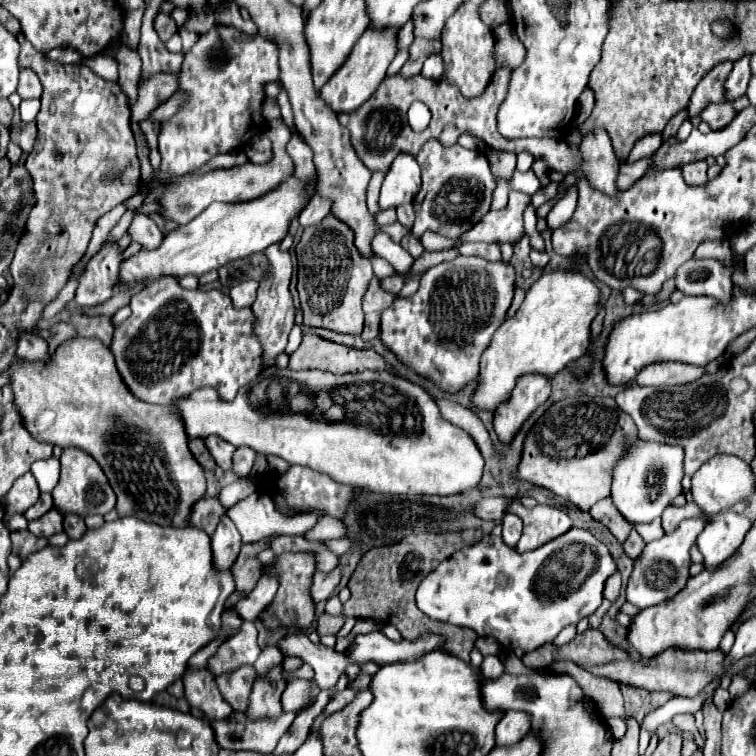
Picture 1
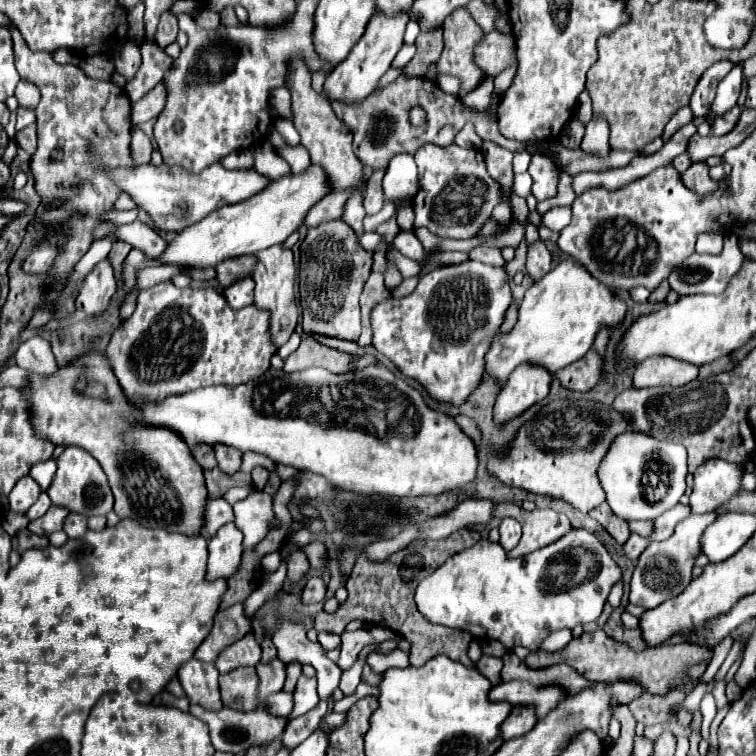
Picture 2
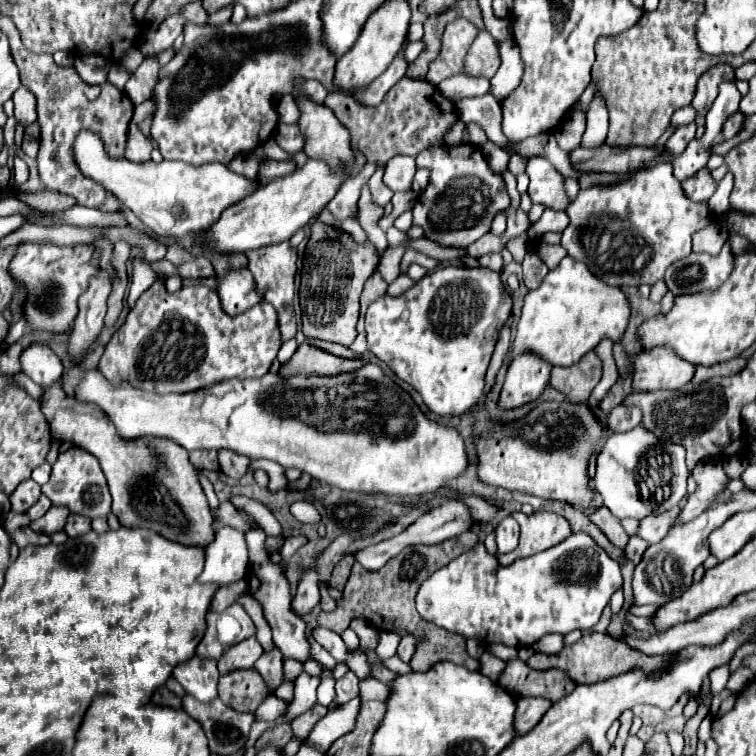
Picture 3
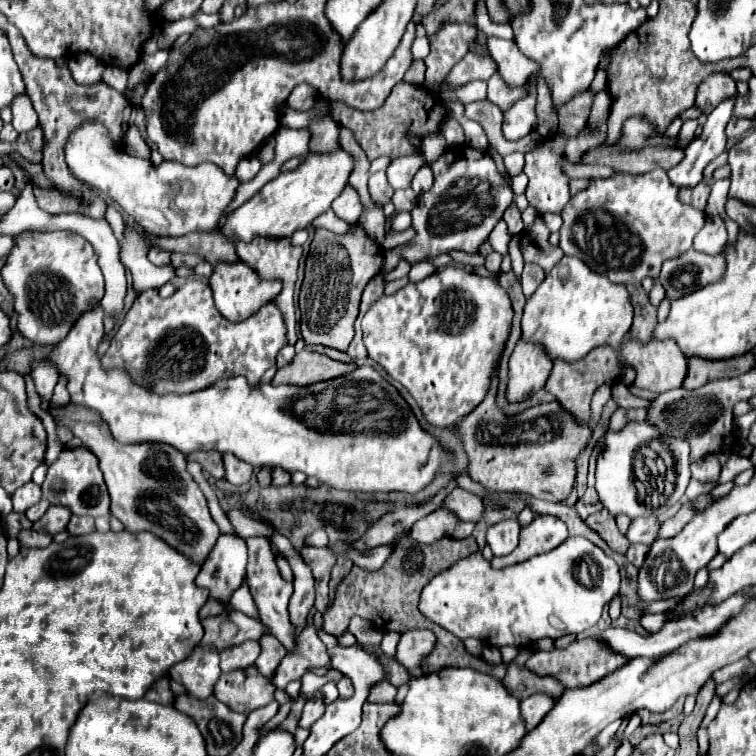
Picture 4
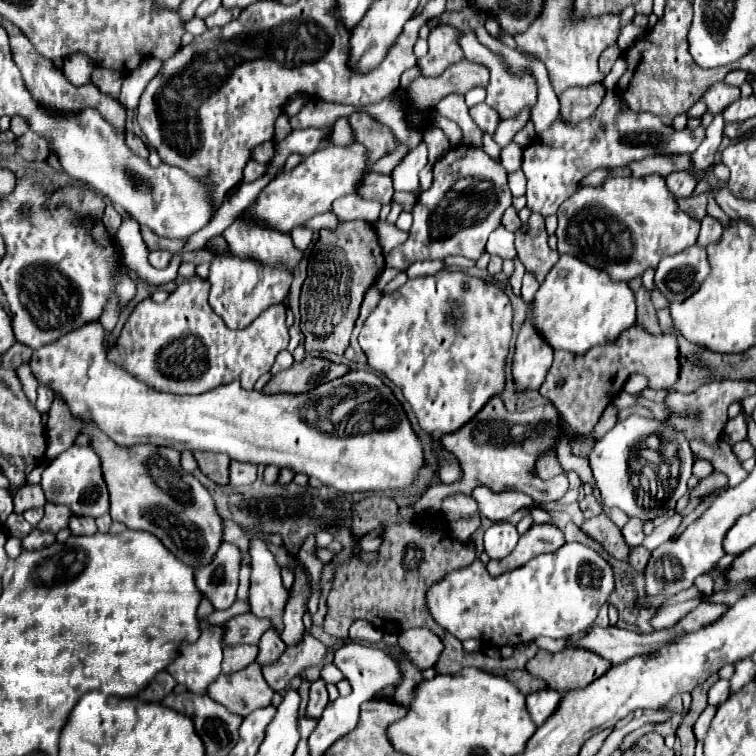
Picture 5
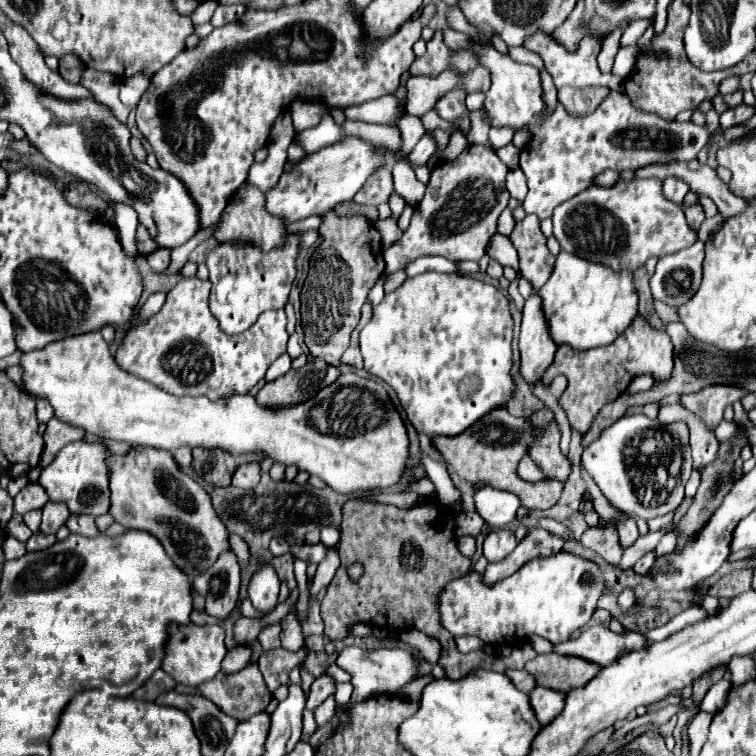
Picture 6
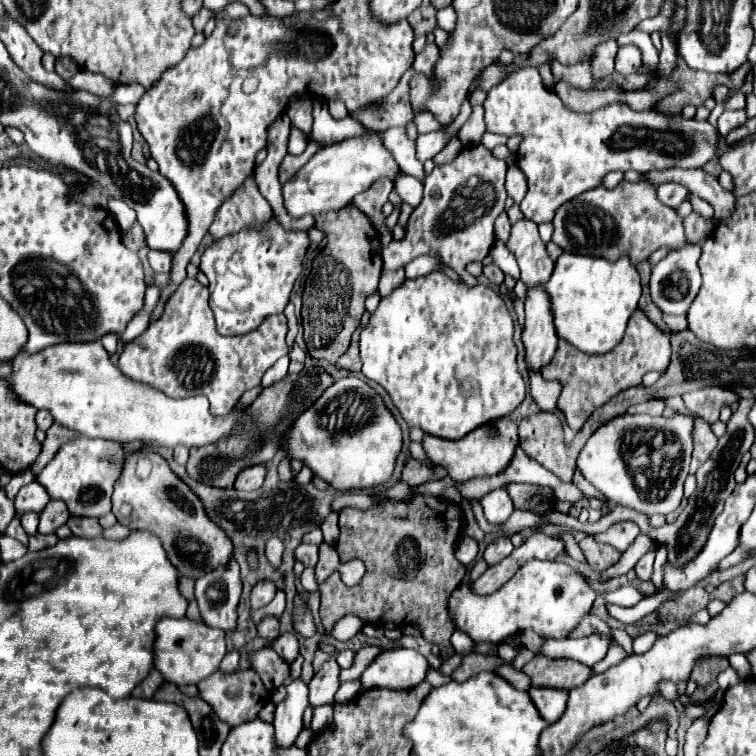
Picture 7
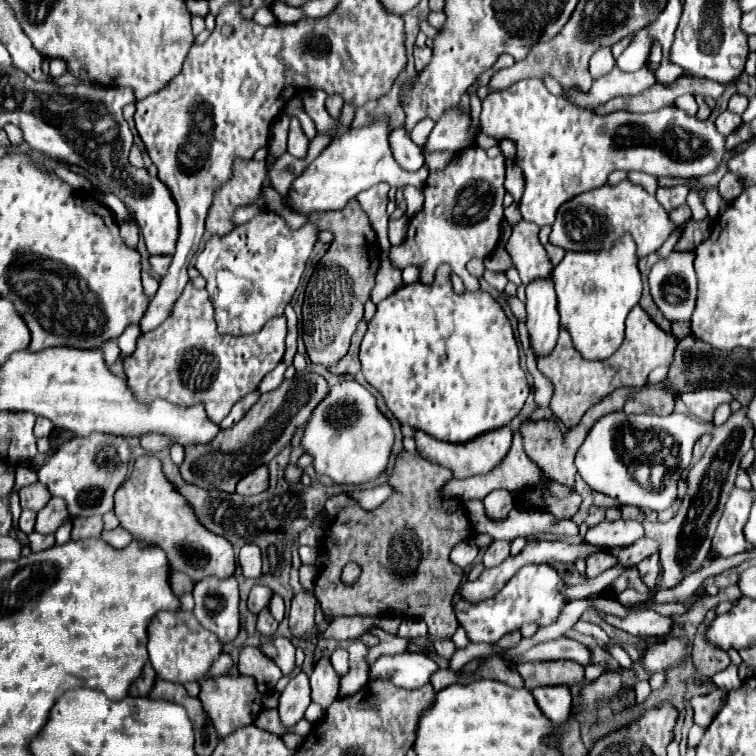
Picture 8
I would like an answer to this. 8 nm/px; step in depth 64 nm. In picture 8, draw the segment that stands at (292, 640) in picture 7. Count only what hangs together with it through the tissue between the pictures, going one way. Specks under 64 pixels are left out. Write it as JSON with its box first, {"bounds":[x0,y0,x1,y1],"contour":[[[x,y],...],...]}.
{"bounds":[260,638,296,674],"contour":[[[274,638],[272,642],[266,642],[260,646],[260,650],[270,656],[284,674],[290,674],[294,670],[294,654],[296,648],[290,638]]]}

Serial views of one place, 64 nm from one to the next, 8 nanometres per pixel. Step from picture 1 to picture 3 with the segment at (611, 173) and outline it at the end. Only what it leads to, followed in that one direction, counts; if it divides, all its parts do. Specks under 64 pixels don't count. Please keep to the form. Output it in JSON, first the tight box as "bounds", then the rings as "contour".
{"bounds":[582,96,608,148],"contour":[[[600,96],[592,100],[586,118],[588,118],[588,126],[582,138],[582,146],[598,148],[600,144],[606,142],[606,134],[608,134],[608,110],[604,106],[604,100],[600,100]]]}

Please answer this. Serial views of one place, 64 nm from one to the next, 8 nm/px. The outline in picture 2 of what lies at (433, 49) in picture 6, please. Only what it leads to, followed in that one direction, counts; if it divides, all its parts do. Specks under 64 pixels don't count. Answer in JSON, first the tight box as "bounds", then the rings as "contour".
{"bounds":[436,8,486,96],"contour":[[[456,8],[442,24],[442,32],[444,32],[444,50],[442,50],[442,56],[438,58],[436,66],[438,66],[438,72],[440,74],[450,74],[450,76],[456,76],[460,80],[460,96],[466,96],[470,94],[472,90],[476,90],[484,78],[486,78],[486,72],[480,70],[480,66],[474,62],[474,48],[476,44],[482,42],[484,38],[484,32],[482,28],[474,22],[474,18],[470,16],[468,8]]]}

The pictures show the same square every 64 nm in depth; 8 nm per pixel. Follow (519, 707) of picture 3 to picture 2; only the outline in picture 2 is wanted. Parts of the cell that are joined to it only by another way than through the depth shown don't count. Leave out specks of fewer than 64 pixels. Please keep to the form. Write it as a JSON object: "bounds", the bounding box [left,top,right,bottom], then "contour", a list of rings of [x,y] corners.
{"bounds":[502,706,538,742],"contour":[[[522,706],[522,708],[512,708],[512,712],[508,714],[508,718],[502,724],[502,736],[504,742],[516,736],[524,736],[526,732],[530,732],[534,728],[534,724],[538,722],[532,706]]]}

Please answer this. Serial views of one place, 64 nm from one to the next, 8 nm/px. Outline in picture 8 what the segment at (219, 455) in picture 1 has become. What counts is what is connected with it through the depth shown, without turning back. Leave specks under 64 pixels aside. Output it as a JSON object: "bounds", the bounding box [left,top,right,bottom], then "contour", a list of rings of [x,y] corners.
{"bounds":[236,466,268,496],"contour":[[[260,466],[256,470],[252,470],[248,476],[242,476],[236,492],[242,496],[252,496],[252,494],[260,494],[268,488],[268,468]]]}

